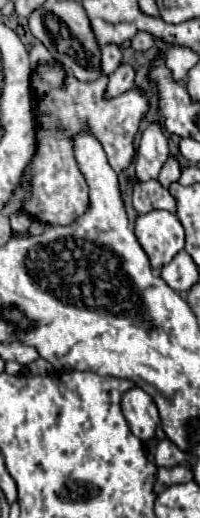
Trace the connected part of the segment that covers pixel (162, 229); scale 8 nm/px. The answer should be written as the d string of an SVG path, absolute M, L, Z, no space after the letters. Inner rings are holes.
M152 210L138 216L134 232L154 270L166 266L184 248L184 228L168 210Z

